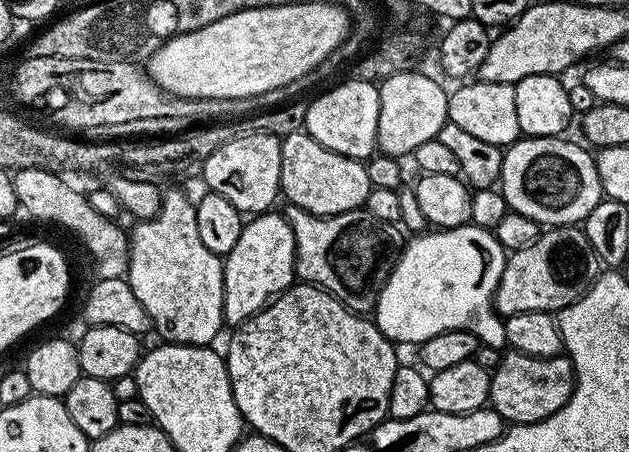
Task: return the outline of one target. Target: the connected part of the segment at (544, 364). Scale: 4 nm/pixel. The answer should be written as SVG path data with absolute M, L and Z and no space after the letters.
M507 352L500 357L499 367L491 376L489 406L511 424L540 422L565 408L574 390L575 368L570 358L541 358L538 353Z

